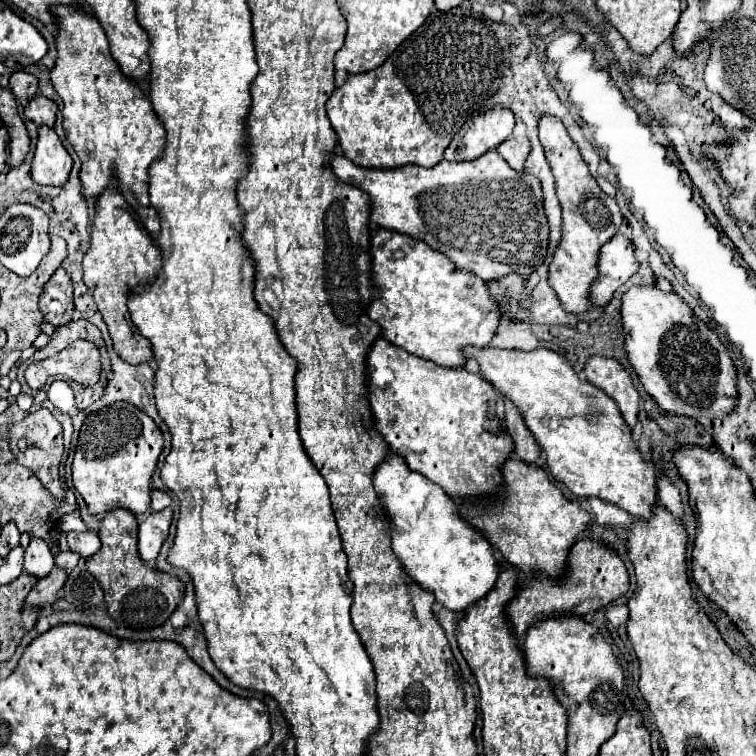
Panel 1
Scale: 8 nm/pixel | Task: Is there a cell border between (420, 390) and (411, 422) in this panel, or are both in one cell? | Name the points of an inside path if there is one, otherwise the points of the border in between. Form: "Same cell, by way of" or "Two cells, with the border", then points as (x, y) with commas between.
Same cell, by way of (420, 398), (414, 410)

